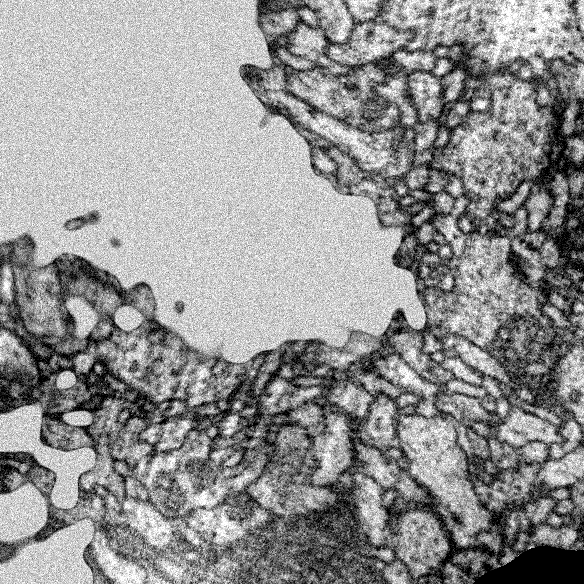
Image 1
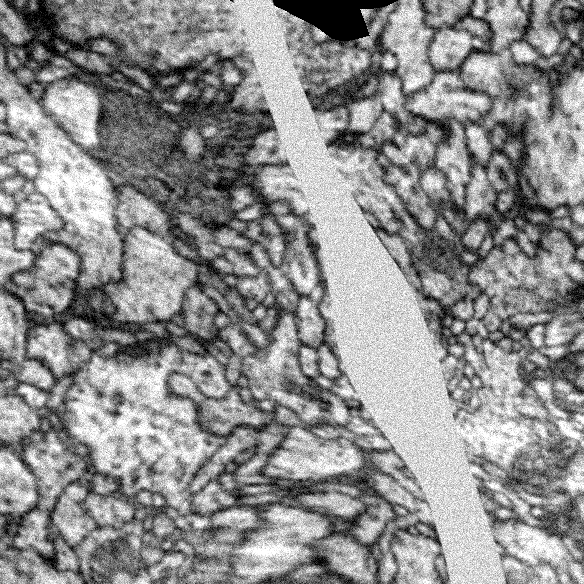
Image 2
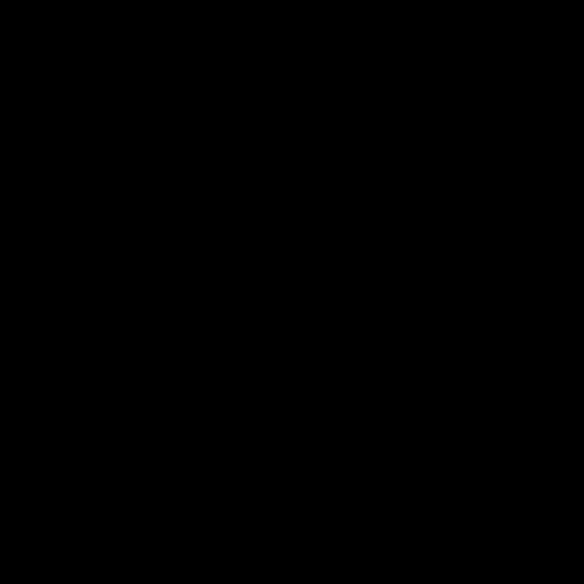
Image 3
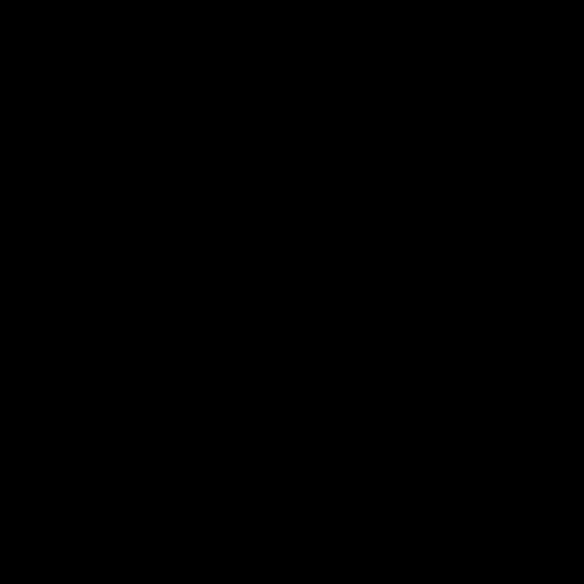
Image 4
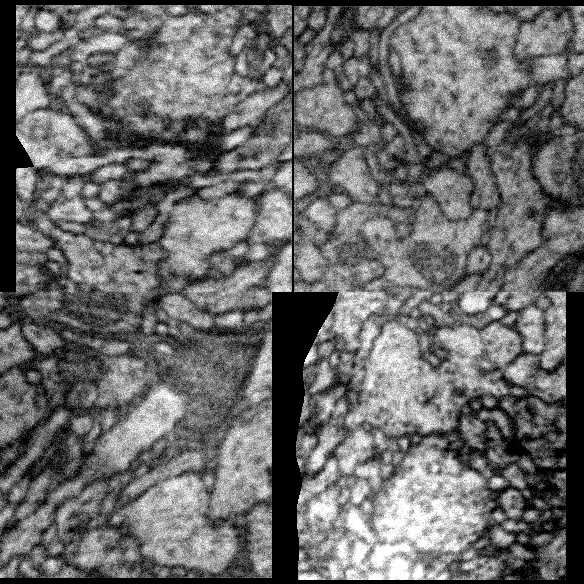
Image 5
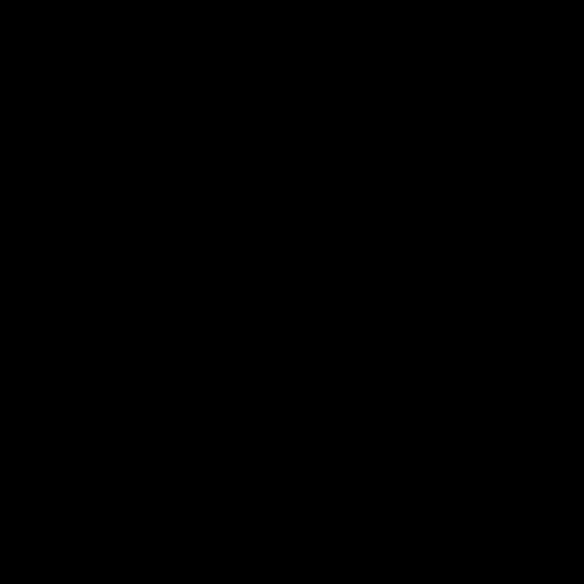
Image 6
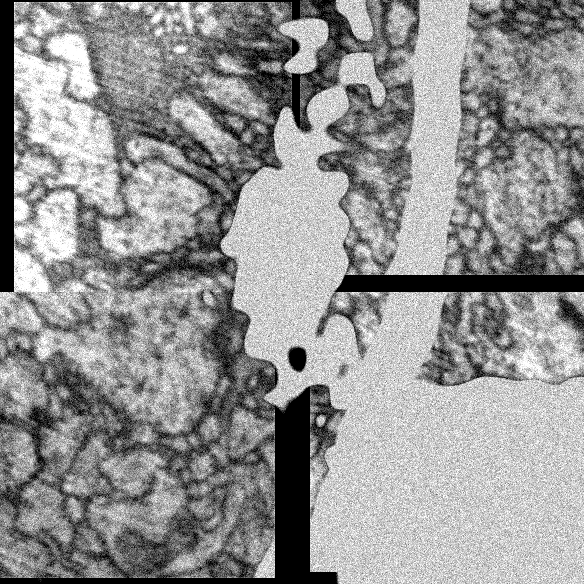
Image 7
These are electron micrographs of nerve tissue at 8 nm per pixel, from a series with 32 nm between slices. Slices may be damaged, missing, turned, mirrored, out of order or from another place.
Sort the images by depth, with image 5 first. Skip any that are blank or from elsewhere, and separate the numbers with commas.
5, 7, 1, 2

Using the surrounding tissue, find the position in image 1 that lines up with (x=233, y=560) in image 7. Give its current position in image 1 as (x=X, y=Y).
(x=257, y=507)

